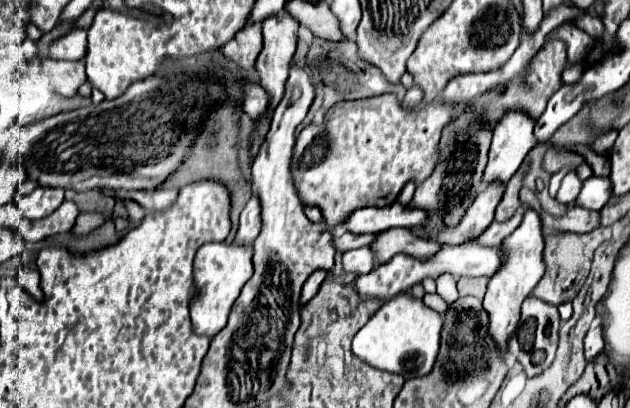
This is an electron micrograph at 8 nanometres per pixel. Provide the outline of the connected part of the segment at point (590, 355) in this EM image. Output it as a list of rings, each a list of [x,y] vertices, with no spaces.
[[[589,329],[585,337],[585,359],[593,361],[599,353],[603,351],[603,331],[599,329]]]

